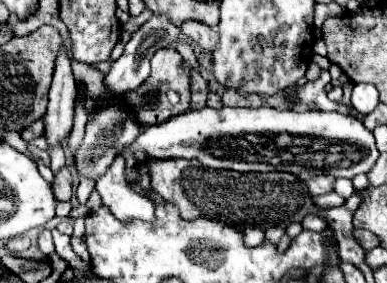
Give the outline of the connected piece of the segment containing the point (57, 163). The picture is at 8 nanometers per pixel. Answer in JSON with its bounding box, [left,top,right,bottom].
[50,146,65,173]

